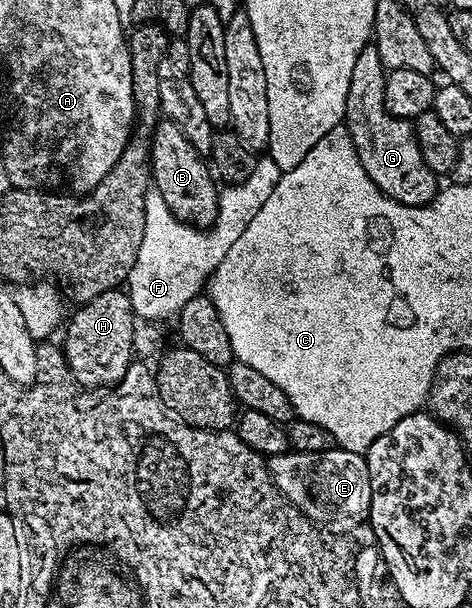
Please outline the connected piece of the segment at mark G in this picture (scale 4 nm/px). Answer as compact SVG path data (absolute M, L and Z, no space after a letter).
M375 44L364 45L362 51L358 51L358 59L354 59L342 125L354 143L354 151L366 175L370 175L372 182L385 195L403 205L429 205L438 192L438 177L430 171L430 167L426 167L426 159L422 159L413 122L407 117L395 117L386 111L384 95L387 78Z

